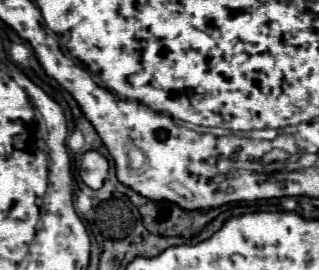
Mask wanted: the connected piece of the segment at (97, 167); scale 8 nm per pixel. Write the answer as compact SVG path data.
M97 151L83 153L79 175L87 187L101 189L105 177L107 177L107 171L109 171L109 163L101 153L97 153Z

